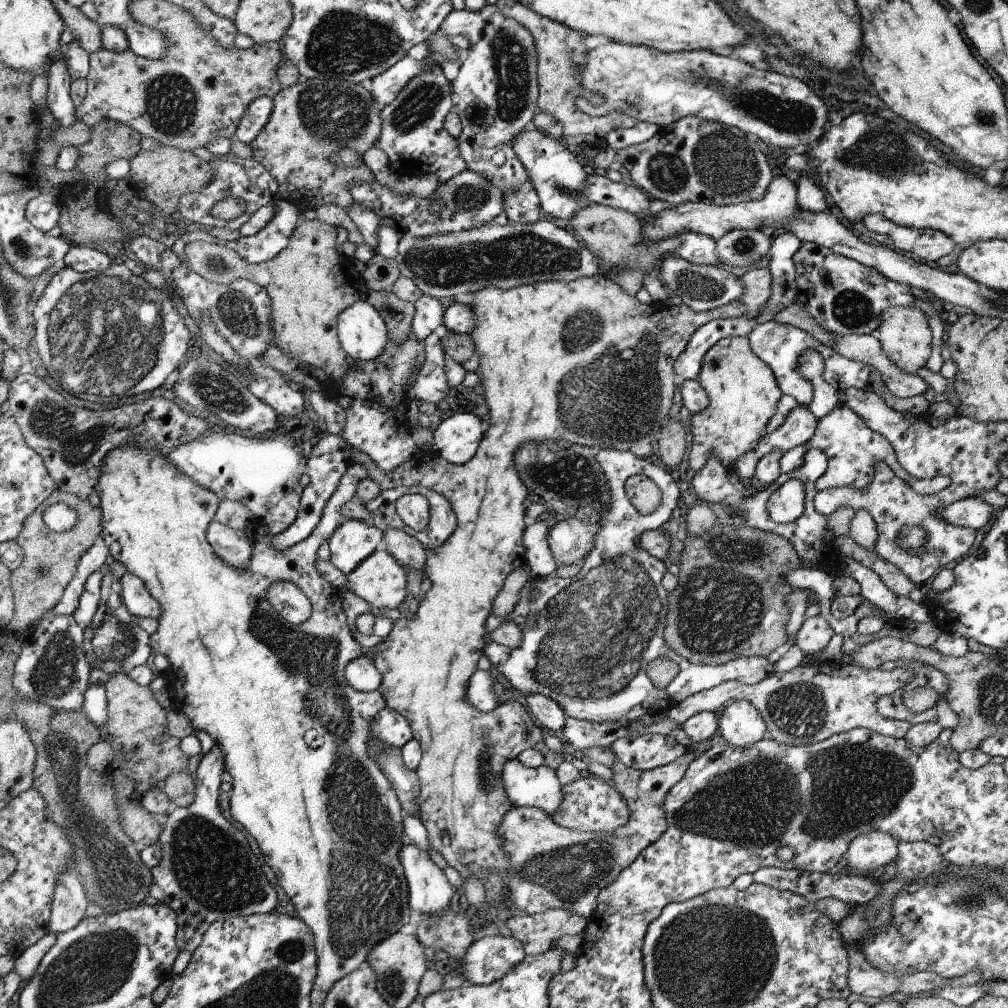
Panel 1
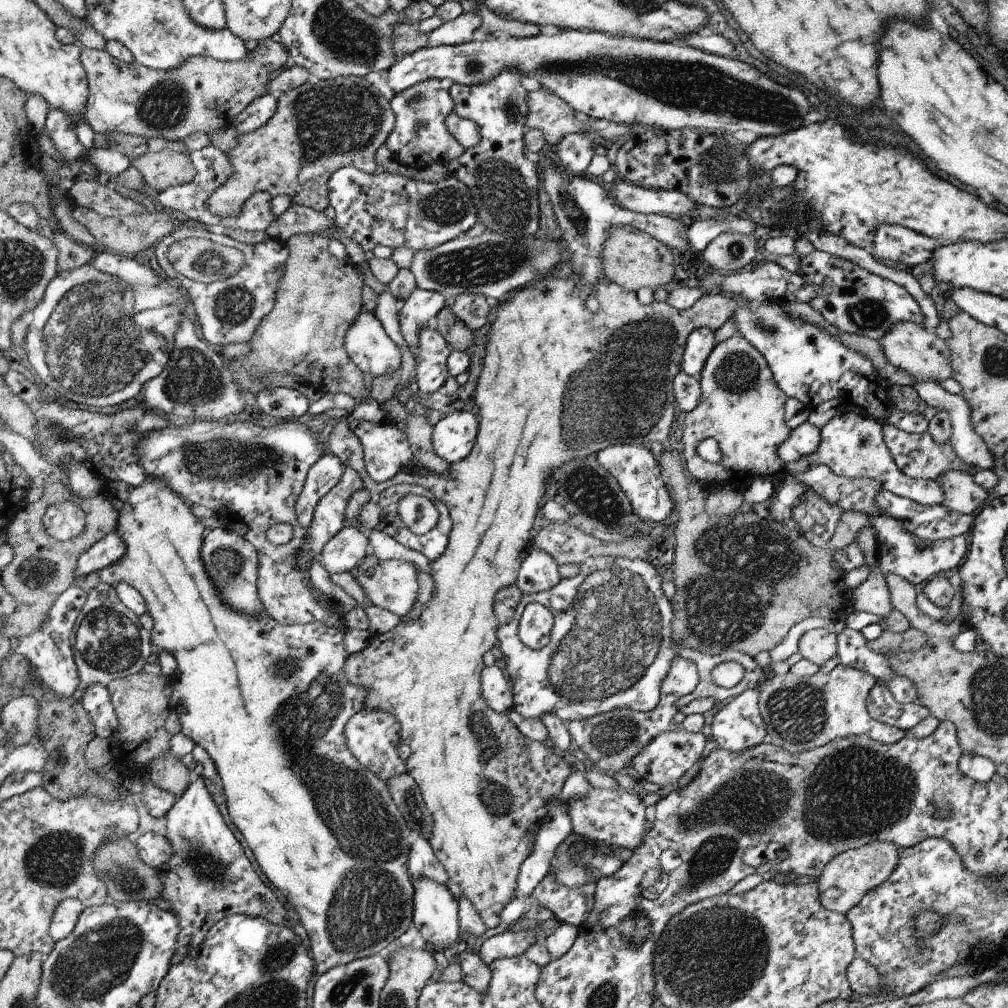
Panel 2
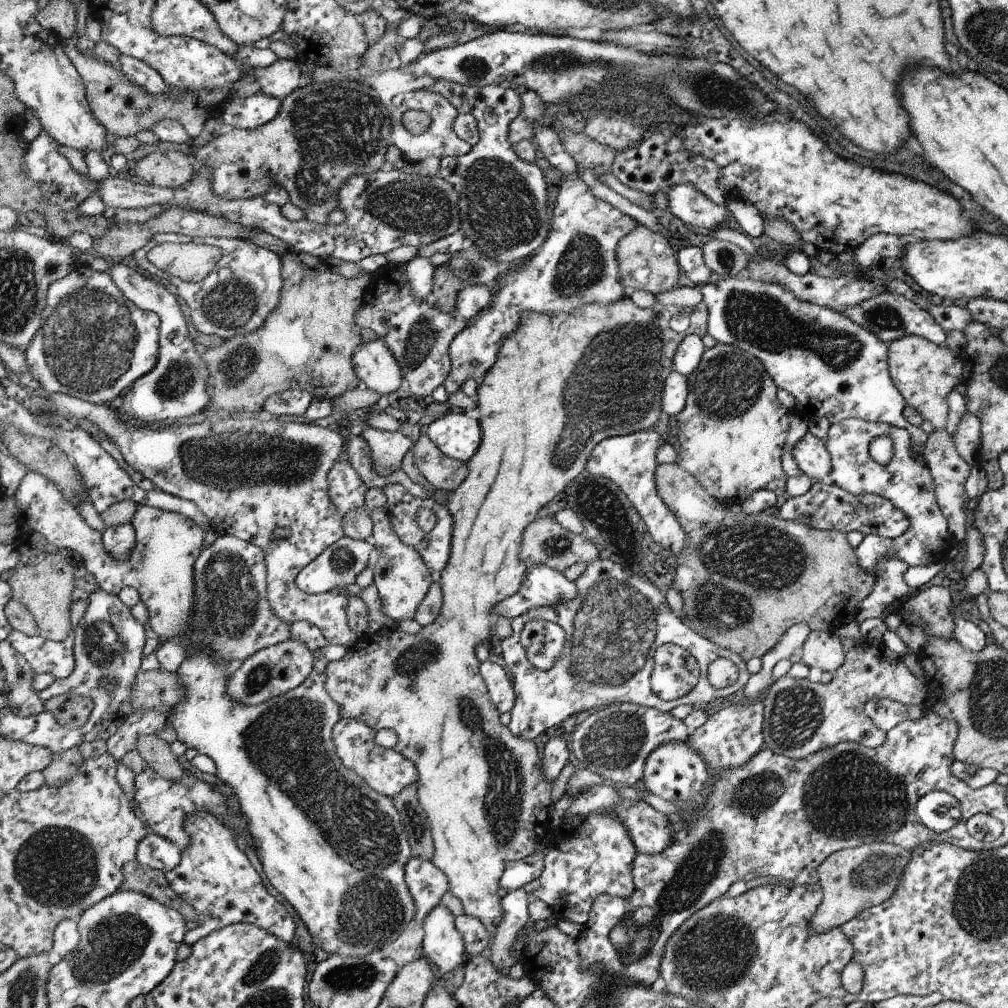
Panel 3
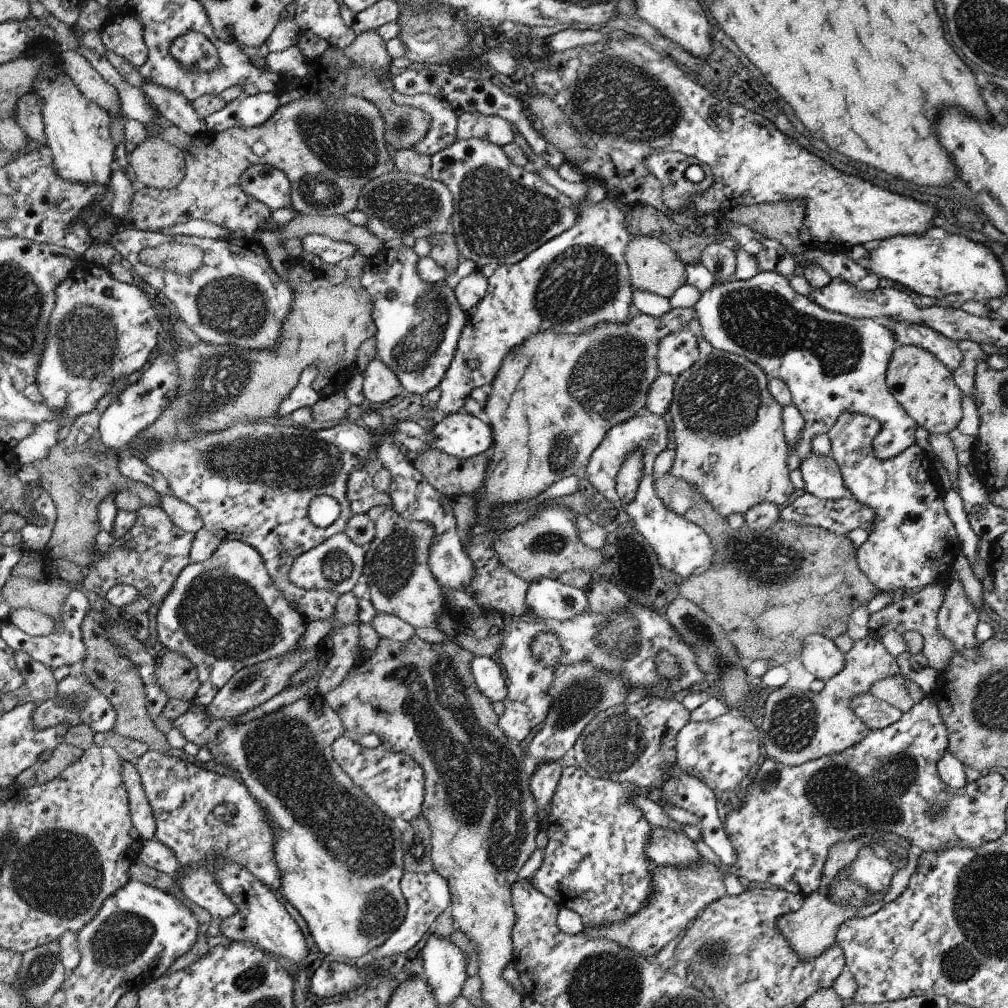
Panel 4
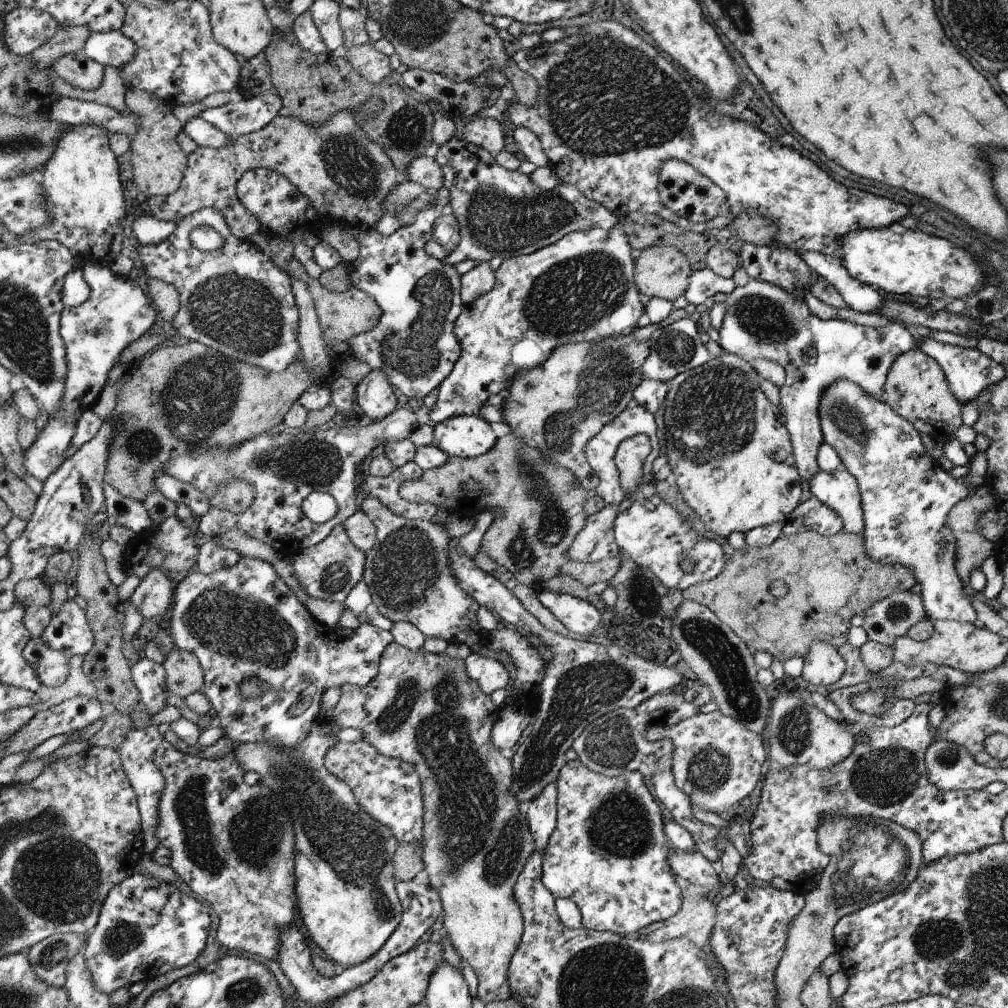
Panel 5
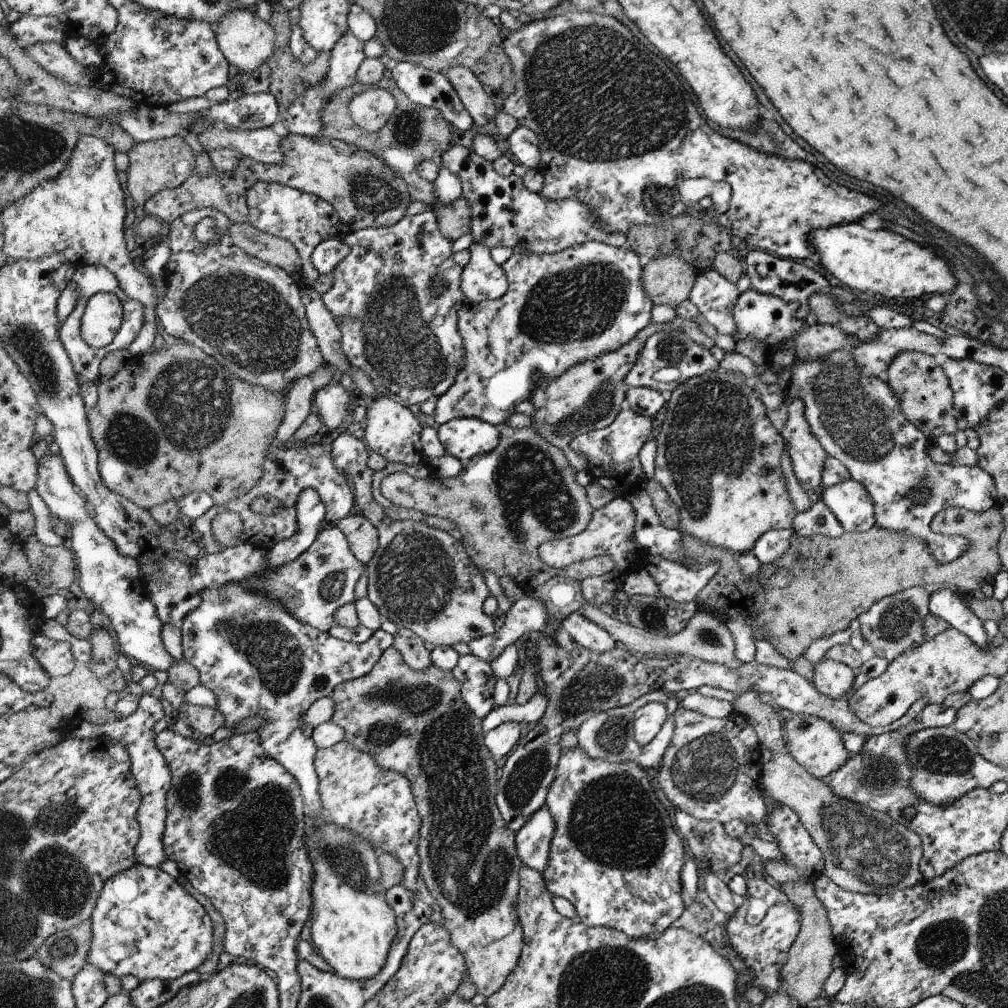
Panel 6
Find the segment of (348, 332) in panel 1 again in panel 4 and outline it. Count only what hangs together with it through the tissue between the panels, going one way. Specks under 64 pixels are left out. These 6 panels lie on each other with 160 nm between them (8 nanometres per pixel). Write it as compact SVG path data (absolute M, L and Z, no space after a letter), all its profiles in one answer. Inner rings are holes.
M378 356L369 362L361 374L364 377L363 393L371 401L372 407L384 404L402 392L401 382L396 374Z

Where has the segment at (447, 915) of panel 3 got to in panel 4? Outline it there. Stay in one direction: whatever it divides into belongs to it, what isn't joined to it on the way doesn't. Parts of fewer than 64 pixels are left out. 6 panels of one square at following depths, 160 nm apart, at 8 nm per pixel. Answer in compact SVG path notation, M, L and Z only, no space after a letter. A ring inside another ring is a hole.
M432 932L421 950L418 962L440 1006L454 1004L453 1000L462 995L464 981L471 973L466 968L467 962L462 950L450 937Z

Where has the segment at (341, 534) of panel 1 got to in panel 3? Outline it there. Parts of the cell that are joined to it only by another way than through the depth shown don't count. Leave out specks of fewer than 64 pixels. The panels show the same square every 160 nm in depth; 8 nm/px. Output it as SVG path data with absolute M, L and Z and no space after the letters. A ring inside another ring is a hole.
M342 537L334 544L331 544L326 551L318 558L314 559L307 567L299 572L295 583L299 585L305 593L316 594L328 592L333 588L343 588L355 582L355 578L367 567L370 553L374 551L374 546L365 540L356 540L352 537Z

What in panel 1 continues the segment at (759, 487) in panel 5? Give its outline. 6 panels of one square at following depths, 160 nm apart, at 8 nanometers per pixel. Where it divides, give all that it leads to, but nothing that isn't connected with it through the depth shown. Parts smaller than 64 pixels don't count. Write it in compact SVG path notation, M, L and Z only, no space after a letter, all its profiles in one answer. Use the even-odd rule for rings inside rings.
M726 337L720 339L704 355L703 365L698 375L699 383L706 389L711 403L699 413L692 414L692 449L689 463L692 469L700 471L712 458L712 452L727 469L734 466L748 451L754 451L758 442L768 434L768 422L778 410L779 400L784 395L771 365L766 364L751 348L748 337Z

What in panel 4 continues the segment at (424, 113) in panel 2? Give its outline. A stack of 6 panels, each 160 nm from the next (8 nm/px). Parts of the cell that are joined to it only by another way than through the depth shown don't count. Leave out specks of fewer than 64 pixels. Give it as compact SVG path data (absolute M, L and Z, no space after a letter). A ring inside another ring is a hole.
M395 90L391 97L398 105L418 107L431 115L428 132L412 148L416 152L423 155L436 155L458 140L458 113L445 99L428 93L416 96L404 95Z

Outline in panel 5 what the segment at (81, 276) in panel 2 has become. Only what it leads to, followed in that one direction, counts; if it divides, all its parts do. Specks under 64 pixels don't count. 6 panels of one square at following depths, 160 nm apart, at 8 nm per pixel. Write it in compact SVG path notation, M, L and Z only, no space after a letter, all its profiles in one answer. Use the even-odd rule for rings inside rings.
M87 260L84 280L90 287L84 304L66 308L63 312L62 331L67 344L67 359L70 372L67 376L67 394L63 407L50 416L49 423L39 432L35 443L26 450L27 469L44 482L65 463L64 454L70 448L78 422L84 412L92 409L99 399L110 370L120 360L120 354L134 340L138 340L156 322L156 311L138 283L118 276L108 268L98 266L95 260Z

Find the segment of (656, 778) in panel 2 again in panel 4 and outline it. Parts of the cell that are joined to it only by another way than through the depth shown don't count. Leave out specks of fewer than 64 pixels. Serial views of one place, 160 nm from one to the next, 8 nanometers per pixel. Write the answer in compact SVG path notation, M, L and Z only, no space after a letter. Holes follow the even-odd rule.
M675 764L667 766L667 776L669 779L659 788L661 802L684 808L684 810L692 812L694 816L698 816L700 818L698 825L700 825L703 834L703 841L712 848L724 865L733 865L737 859L736 851L722 827L722 820L720 820L718 809L716 809L718 804L716 804L716 794L713 788L710 788L710 786L704 784L699 778L692 776L690 773L678 769Z

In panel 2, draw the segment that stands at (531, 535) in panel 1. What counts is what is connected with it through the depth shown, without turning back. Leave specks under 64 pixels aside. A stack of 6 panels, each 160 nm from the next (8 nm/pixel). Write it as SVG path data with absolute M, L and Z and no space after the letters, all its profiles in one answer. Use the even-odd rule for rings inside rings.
M533 546L529 549L516 581L523 594L547 591L561 581L559 564L556 560L541 548Z

